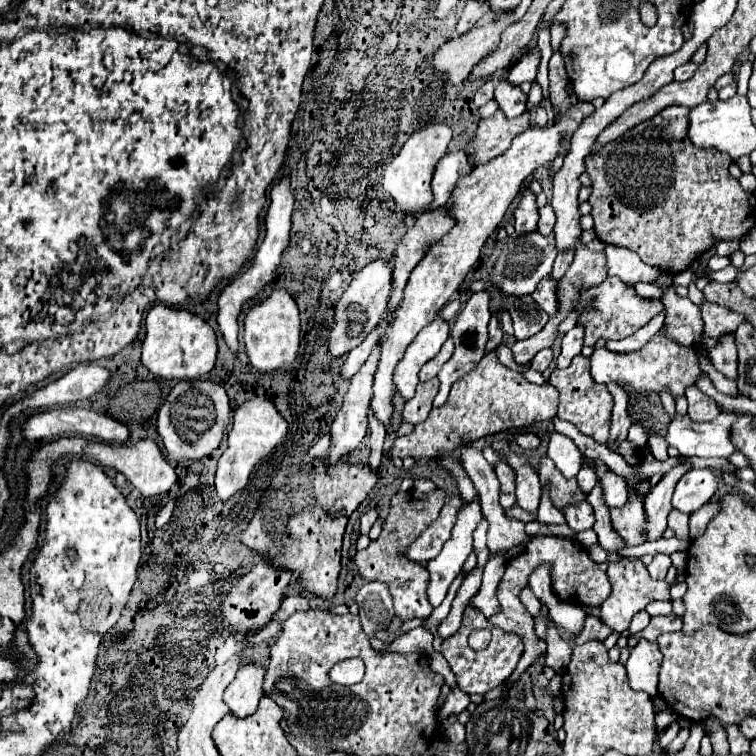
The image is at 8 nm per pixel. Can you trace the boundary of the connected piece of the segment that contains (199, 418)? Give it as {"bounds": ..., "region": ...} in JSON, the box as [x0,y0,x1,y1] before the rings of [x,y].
{"bounds":[157,380,229,460],"region":[[[181,380],[167,394],[157,416],[157,432],[163,440],[169,460],[201,460],[221,442],[229,424],[229,398],[223,386],[209,380]]]}

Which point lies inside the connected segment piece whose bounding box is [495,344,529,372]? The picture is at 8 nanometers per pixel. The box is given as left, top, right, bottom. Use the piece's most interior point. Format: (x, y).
(504, 356)

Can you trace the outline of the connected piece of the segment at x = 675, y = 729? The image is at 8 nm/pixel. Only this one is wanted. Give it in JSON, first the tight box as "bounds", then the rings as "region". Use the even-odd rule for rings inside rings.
{"bounds":[659,720,680,748],"region":[[[678,720],[673,722],[667,729],[660,735],[659,744],[662,748],[667,747],[678,735],[680,726]]]}

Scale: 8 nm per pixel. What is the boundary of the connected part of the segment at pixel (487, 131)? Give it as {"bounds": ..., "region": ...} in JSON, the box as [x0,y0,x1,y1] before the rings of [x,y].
{"bounds":[465,110,529,164],"region":[[[497,110],[491,118],[479,120],[477,130],[473,132],[471,142],[465,146],[467,156],[471,156],[471,164],[485,164],[499,154],[503,154],[511,140],[529,128],[529,114],[523,114],[515,120],[507,120],[501,110]]]}

